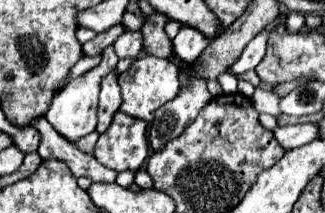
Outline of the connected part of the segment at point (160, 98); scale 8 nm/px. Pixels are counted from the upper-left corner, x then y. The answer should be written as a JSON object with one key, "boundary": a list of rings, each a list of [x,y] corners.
{"boundary":[[[146,54],[146,56],[138,58],[126,72],[122,72],[118,76],[118,84],[122,88],[122,100],[124,100],[122,106],[120,106],[120,110],[124,114],[128,114],[128,116],[152,122],[152,116],[154,116],[156,108],[160,108],[168,100],[176,98],[176,94],[180,92],[178,66],[174,66],[166,58],[156,58],[156,56]]]}

